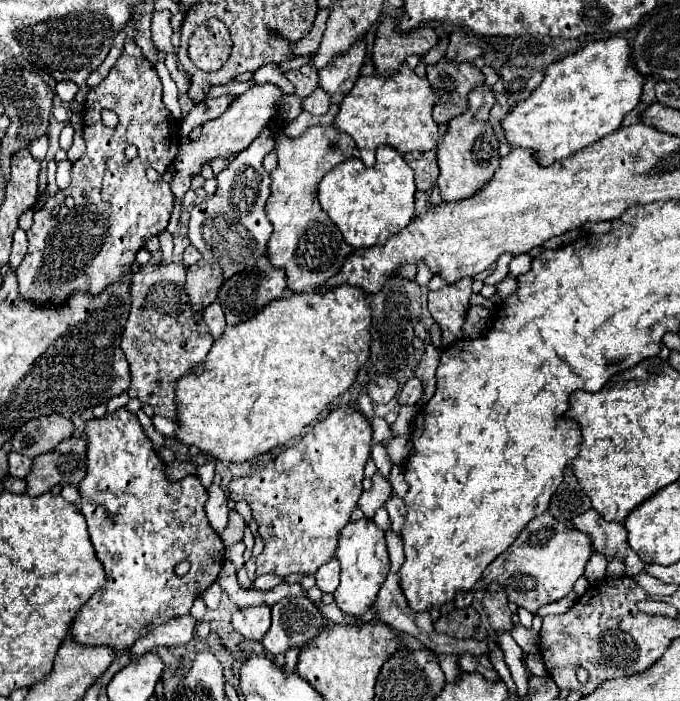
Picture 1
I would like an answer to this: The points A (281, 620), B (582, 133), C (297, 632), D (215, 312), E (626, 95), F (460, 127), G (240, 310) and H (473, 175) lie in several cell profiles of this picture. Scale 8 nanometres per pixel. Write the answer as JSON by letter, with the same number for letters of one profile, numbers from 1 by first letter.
{"A":1,"B":2,"C":1,"D":3,"E":2,"F":4,"G":5,"H":4}

